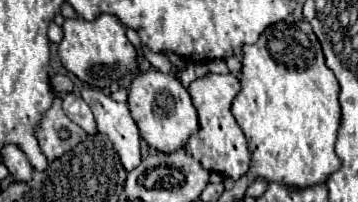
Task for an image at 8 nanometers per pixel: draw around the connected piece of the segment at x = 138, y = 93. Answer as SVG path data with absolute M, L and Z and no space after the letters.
M160 70L140 72L130 82L128 106L136 126L140 128L140 136L160 152L174 152L182 148L188 142L188 138L198 130L198 116L196 116L196 108L192 106L190 94L172 72L168 74Z

